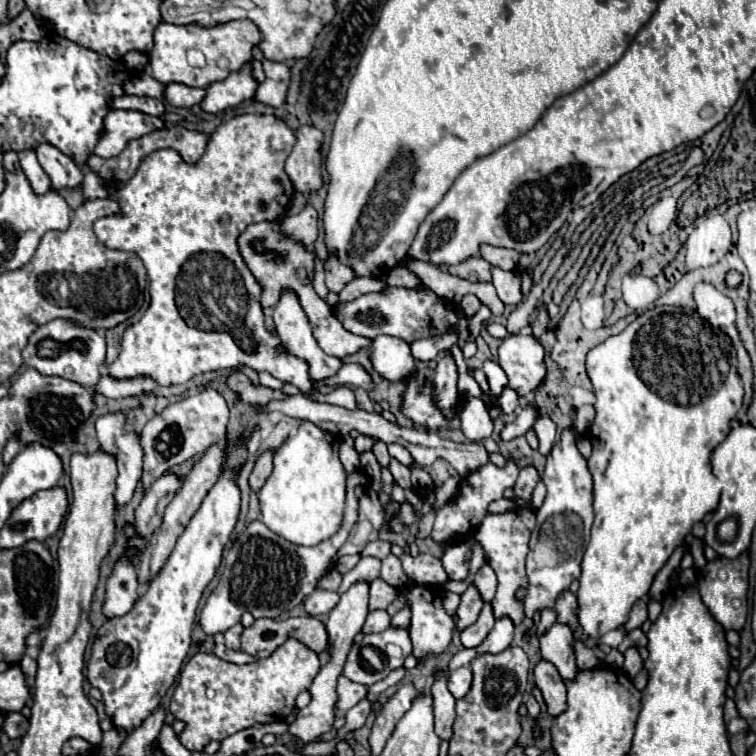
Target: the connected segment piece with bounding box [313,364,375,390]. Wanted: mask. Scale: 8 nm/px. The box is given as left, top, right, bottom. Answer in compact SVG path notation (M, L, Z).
M343 364L343 368L333 376L327 378L325 382L313 382L317 388L325 386L325 384L351 384L363 390L373 390L373 378L371 374L361 366L361 364Z

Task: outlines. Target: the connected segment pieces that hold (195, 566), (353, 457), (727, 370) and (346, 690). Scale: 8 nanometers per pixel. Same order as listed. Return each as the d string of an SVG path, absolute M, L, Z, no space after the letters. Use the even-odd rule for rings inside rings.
M231 470L221 474L217 484L185 526L185 532L177 538L165 566L149 582L147 592L141 594L129 614L107 620L91 642L87 680L91 686L101 690L105 714L117 730L133 732L139 728L143 720L159 708L163 696L181 670L181 664L189 652L199 598L221 564L223 548L239 516L241 498L235 476L237 472Z
M345 436L341 438L341 448L339 448L339 458L341 458L341 464L345 468L347 474L353 474L359 470L359 454L353 446L353 438L351 436Z
M655 306L655 308L639 314L621 334L615 334L615 336L607 338L605 342L597 344L595 348L591 348L589 354L587 354L587 374L589 374L589 378L591 378L591 382L593 382L593 390L595 390L595 396L597 396L597 400L595 400L595 422L593 422L591 432L589 432L589 438L591 438L591 442L593 442L593 456L589 458L589 470L591 470L591 476L593 476L593 482L595 482L595 492L593 492L593 494L595 494L595 502L593 502L593 504L595 504L595 522L593 522L593 528L591 528L589 546L587 546L585 556L583 556L583 562L581 562L581 576L579 576L579 590L577 590L577 602L579 602L579 612L577 612L577 616L579 616L579 626L581 626L581 630L583 630L585 636L589 636L589 638L601 638L605 632L615 630L615 628L621 628L621 626L627 622L629 612L631 612L631 606L633 606L639 598L645 598L645 596L647 596L647 592L649 592L649 588L651 588L651 584L653 584L655 574L661 570L661 566L667 562L667 558L673 554L673 550L675 550L679 544L683 544L683 540L685 540L685 536L691 532L693 524L699 522L699 520L703 520L705 514L709 514L709 512L713 512L713 510L717 508L717 504L719 504L719 494L721 494L721 492L717 490L717 478L715 478L713 472L711 472L711 452L713 452L713 448L715 448L719 442L725 440L725 436L727 436L729 430L731 430L729 422L731 422L731 418L737 414L737 410L741 408L741 402L743 402L743 386L741 386L741 378L739 378L739 374L737 374L735 348L733 348L729 336L723 334L721 330L711 328L709 322L705 322L695 310L677 308L677 306Z
M339 676L337 678L337 704L335 710L339 714L347 712L349 708L353 708L359 700L363 700L367 696L367 688L363 684L351 682L347 676Z

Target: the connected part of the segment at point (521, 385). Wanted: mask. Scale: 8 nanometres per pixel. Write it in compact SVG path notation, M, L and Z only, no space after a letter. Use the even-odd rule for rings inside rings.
M531 334L507 336L503 340L503 344L499 346L499 358L497 358L497 362L501 364L501 368L509 376L509 388L513 388L521 398L523 396L529 396L543 382L543 378L545 378L545 362L543 362L543 356L545 356L543 346Z

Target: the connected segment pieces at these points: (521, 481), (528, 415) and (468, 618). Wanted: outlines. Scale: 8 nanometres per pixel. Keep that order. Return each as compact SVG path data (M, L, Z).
M533 466L521 468L519 478L517 478L515 486L513 486L515 496L521 496L521 498L527 498L529 500L531 498L531 492L533 492L533 488L535 488L537 482L539 482L539 474L537 474L537 470Z
M525 404L525 406L519 410L517 418L515 418L511 424L505 426L505 430L501 432L501 438L503 438L503 440L511 440L511 438L515 438L515 436L525 434L525 432L535 424L537 418L539 418L539 408L533 406L533 404Z
M469 584L469 588L461 594L461 604L459 604L459 624L457 624L457 630L465 630L467 626L471 626L479 612L483 608L483 598L479 594L479 590L475 588L475 584Z

